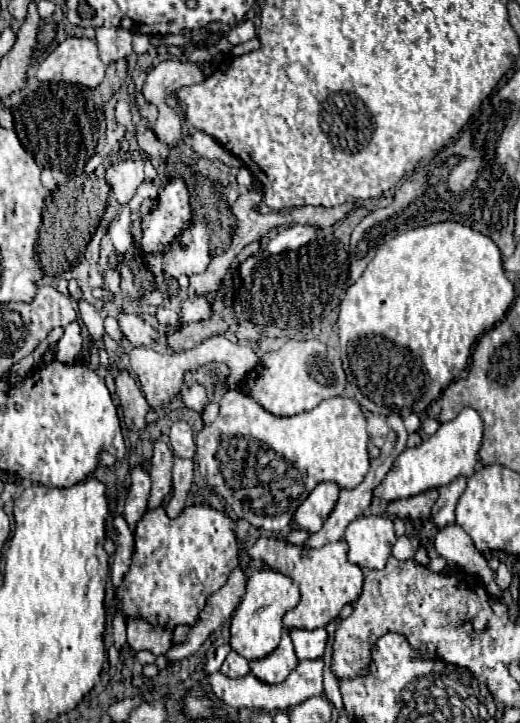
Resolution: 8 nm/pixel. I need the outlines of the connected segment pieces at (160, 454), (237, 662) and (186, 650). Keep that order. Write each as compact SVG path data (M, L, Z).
M156 440L154 442L154 458L150 466L150 478L152 478L152 492L148 500L148 508L160 508L164 504L164 498L172 492L172 452L166 442Z
M232 650L232 652L226 656L220 672L222 672L224 676L228 676L228 678L242 678L242 676L246 676L246 674L250 672L250 666L248 666L248 660L246 660L246 658L242 658L240 654L236 654L236 652Z
M238 566L236 570L232 570L226 586L222 586L216 594L212 594L212 598L208 598L208 606L204 606L204 610L200 612L200 618L192 626L186 642L180 646L172 646L166 656L172 660L182 660L182 658L194 654L202 646L202 642L224 620L228 620L232 616L234 608L240 604L244 590L246 590L246 574L244 574L242 566Z

